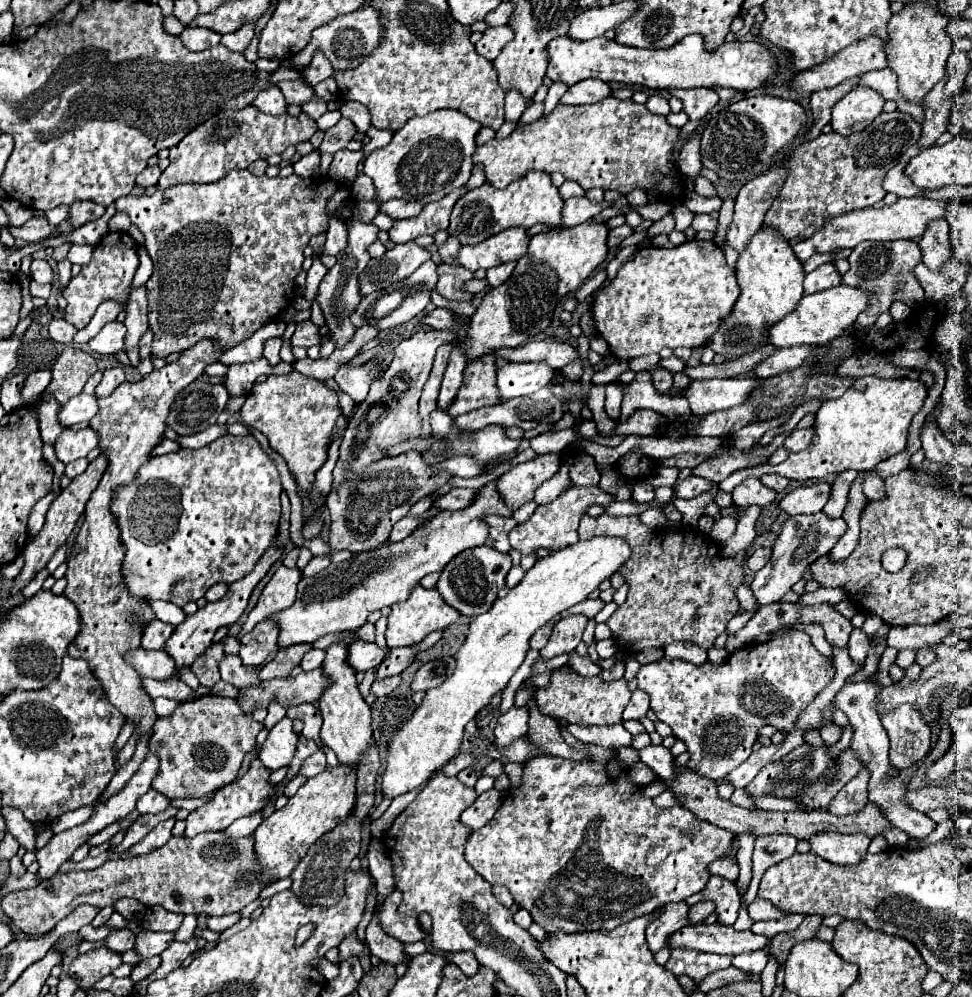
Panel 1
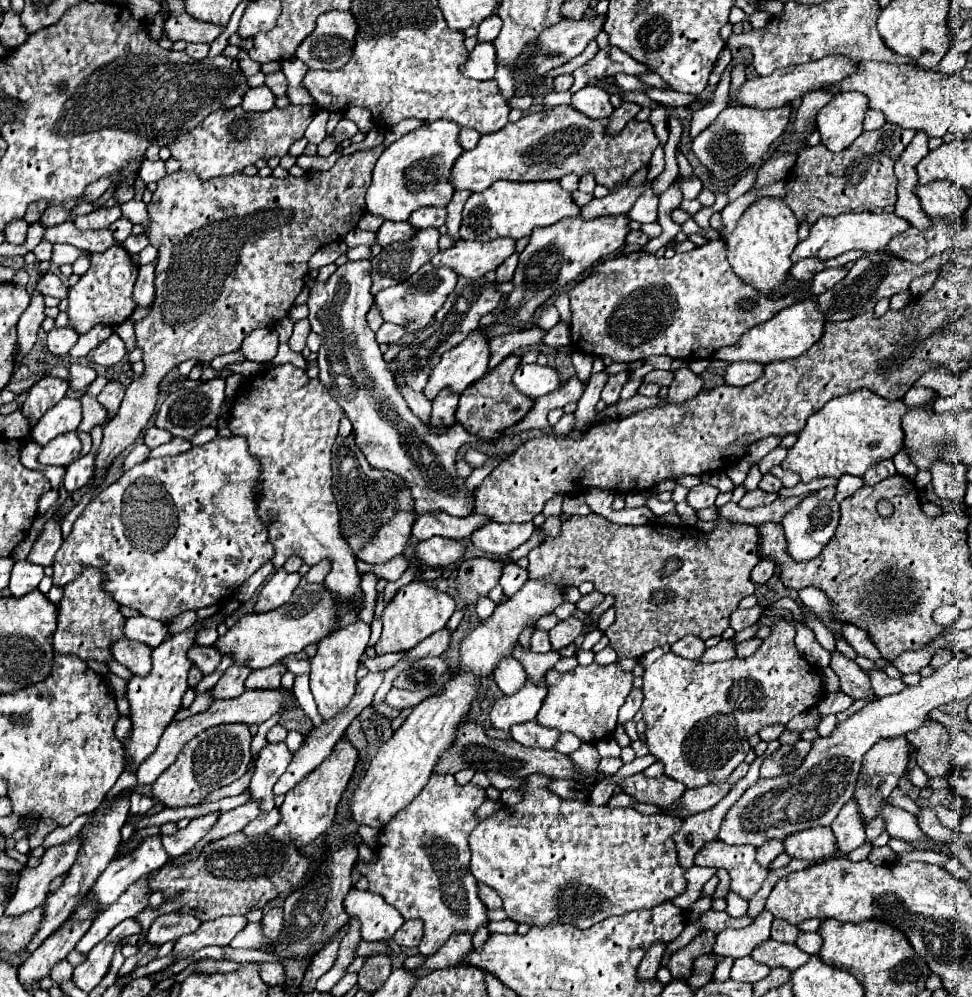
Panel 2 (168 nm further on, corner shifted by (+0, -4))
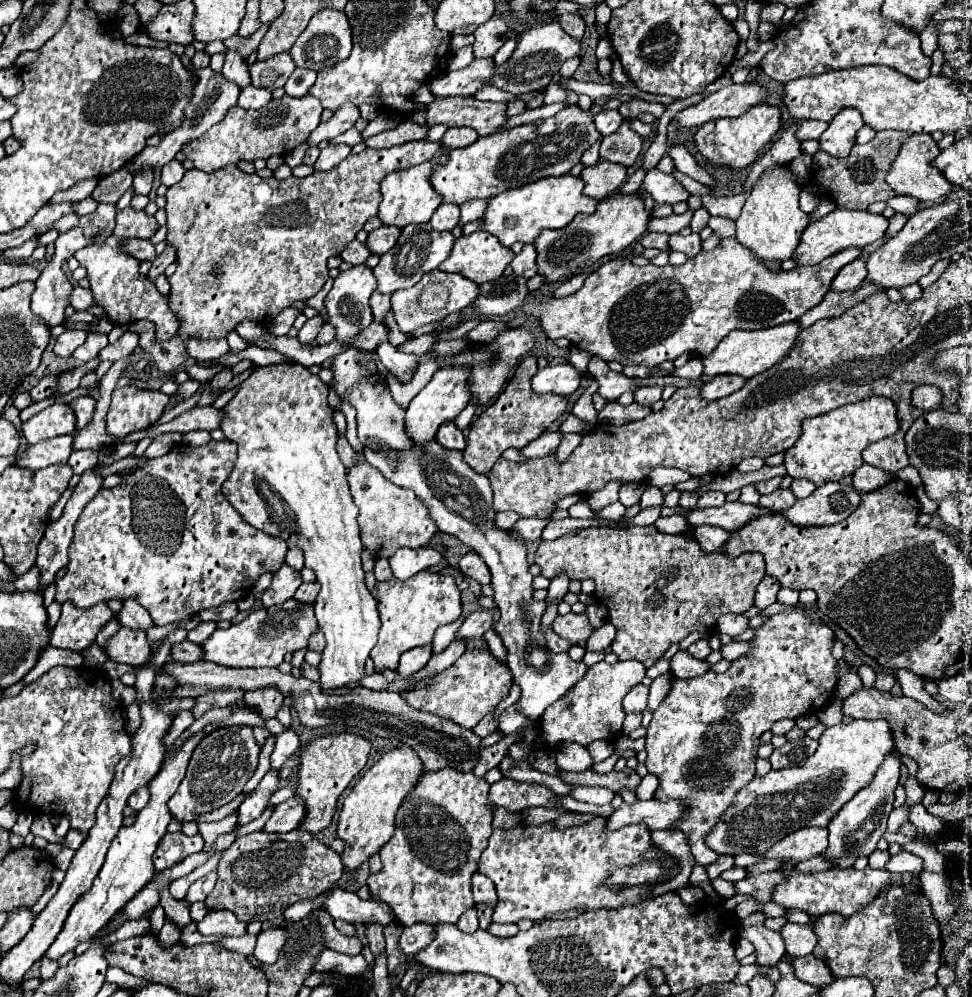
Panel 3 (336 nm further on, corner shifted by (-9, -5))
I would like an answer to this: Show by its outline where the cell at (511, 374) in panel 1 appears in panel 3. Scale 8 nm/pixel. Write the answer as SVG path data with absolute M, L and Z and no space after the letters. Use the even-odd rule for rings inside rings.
M571 364L545 366L545 368L539 368L537 374L531 378L531 386L533 390L537 390L537 394L569 396L579 388L581 376L583 374Z

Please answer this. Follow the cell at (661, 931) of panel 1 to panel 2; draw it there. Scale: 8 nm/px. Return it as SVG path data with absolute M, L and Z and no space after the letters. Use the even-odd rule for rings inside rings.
M654 943L650 947L650 951L644 955L644 959L638 965L638 973L636 973L638 981L650 981L650 979L656 977L656 971L660 967L660 959L662 959L664 949L666 949L666 945L662 945L662 943L660 945Z

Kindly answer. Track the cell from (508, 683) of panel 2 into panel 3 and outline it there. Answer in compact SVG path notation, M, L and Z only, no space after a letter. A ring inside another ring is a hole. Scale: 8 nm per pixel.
M487 630L483 638L485 638L489 650L493 652L493 656L495 656L499 662L507 662L507 648L505 648L501 636L499 636L497 632L493 632L493 630Z

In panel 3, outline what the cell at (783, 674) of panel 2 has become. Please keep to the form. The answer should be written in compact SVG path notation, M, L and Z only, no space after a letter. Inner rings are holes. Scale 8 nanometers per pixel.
M801 610L779 612L775 616L769 616L769 620L761 628L757 628L755 638L751 640L751 648L741 658L737 658L727 672L707 672L697 678L671 678L671 690L653 712L651 726L647 728L645 766L659 778L659 800L681 798L689 802L685 820L681 820L675 828L683 830L689 836L691 852L697 864L709 866L719 856L723 856L711 850L705 844L705 838L715 828L717 818L721 818L723 812L733 804L737 792L755 776L759 736L771 730L773 722L781 718L797 718L801 714L817 712L823 702L833 696L837 682L835 658L831 656L833 638L835 636L829 626L809 622Z

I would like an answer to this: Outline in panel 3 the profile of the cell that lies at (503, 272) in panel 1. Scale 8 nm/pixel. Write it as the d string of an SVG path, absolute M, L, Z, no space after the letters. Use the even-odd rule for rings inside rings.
M525 244L525 248L513 258L511 262L511 268L517 276L523 276L523 278L533 278L537 274L537 266L535 266L535 246L533 244Z

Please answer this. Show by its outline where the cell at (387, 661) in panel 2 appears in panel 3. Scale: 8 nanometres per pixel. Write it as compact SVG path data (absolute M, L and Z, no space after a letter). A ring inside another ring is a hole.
M421 646L421 648L413 648L407 650L405 654L401 654L399 664L395 668L397 678L407 678L411 674L415 674L417 670L421 670L431 658L431 646Z

